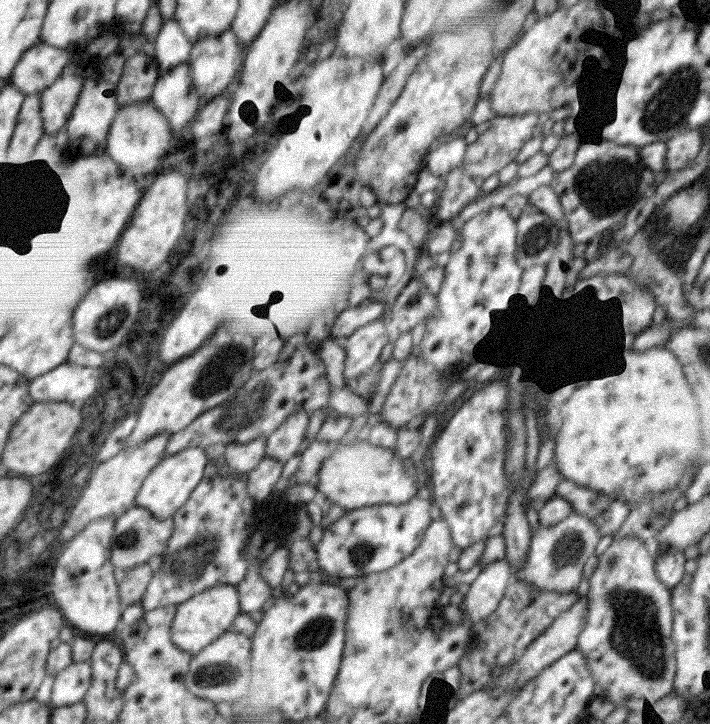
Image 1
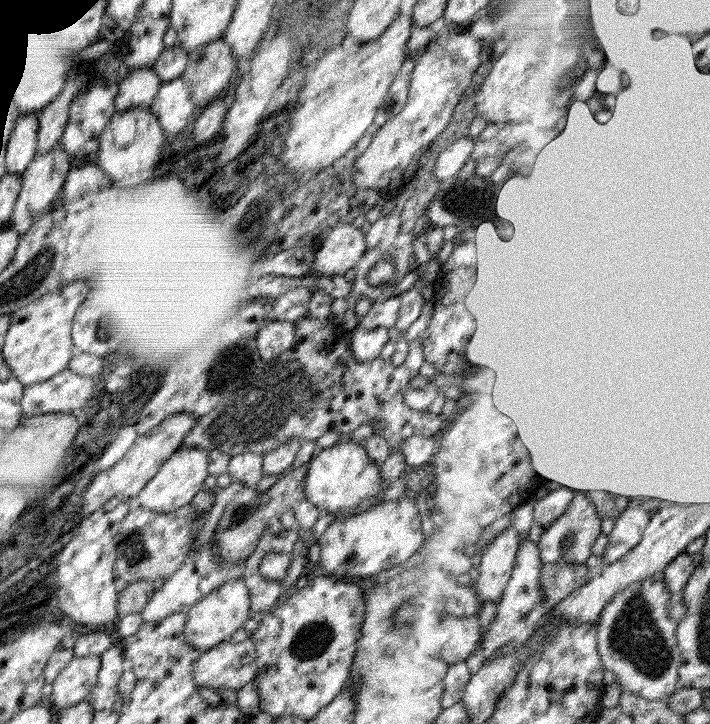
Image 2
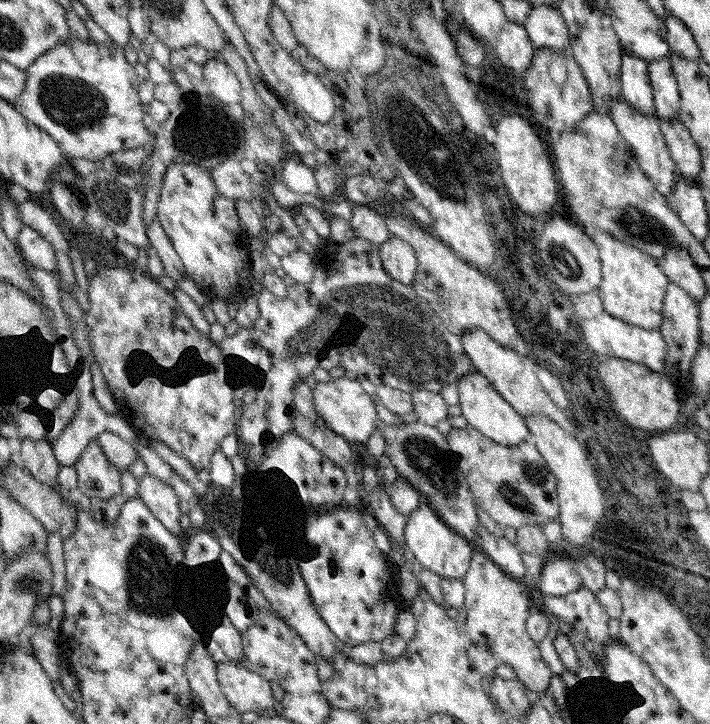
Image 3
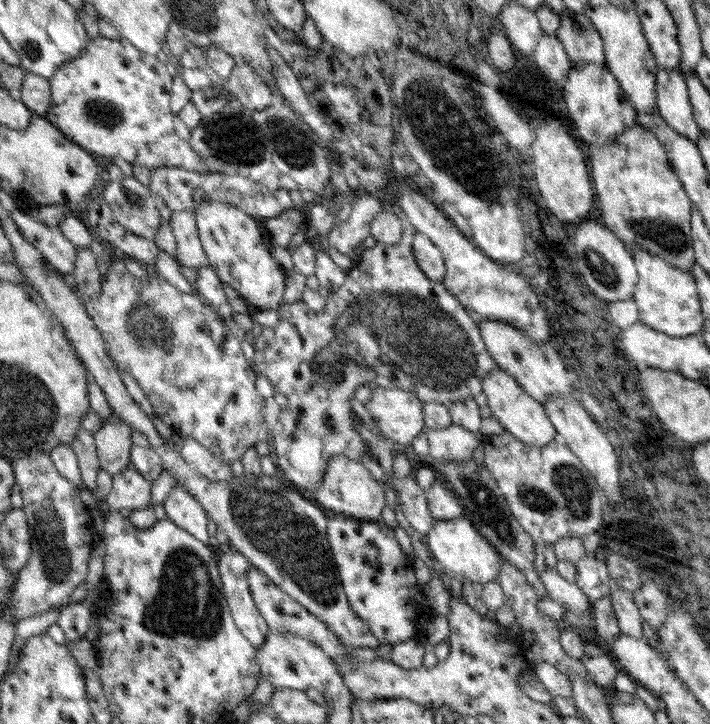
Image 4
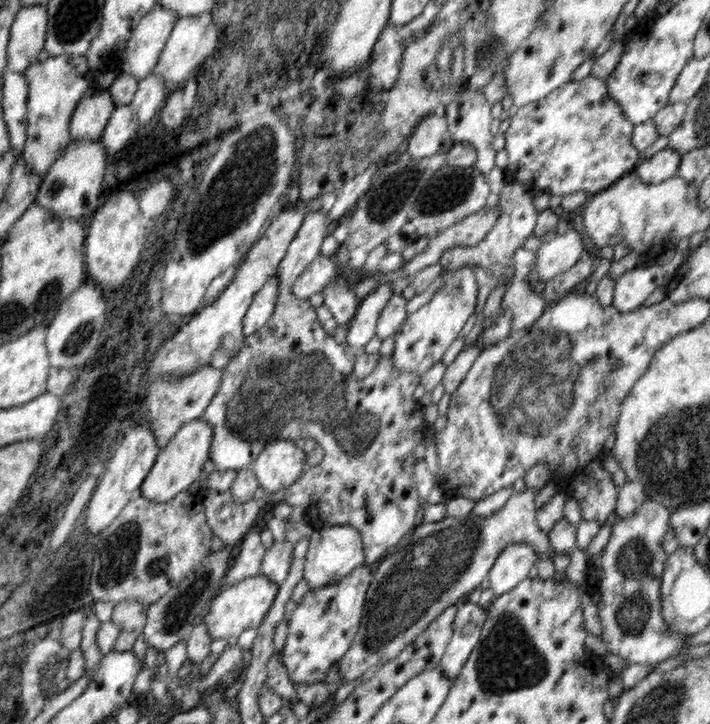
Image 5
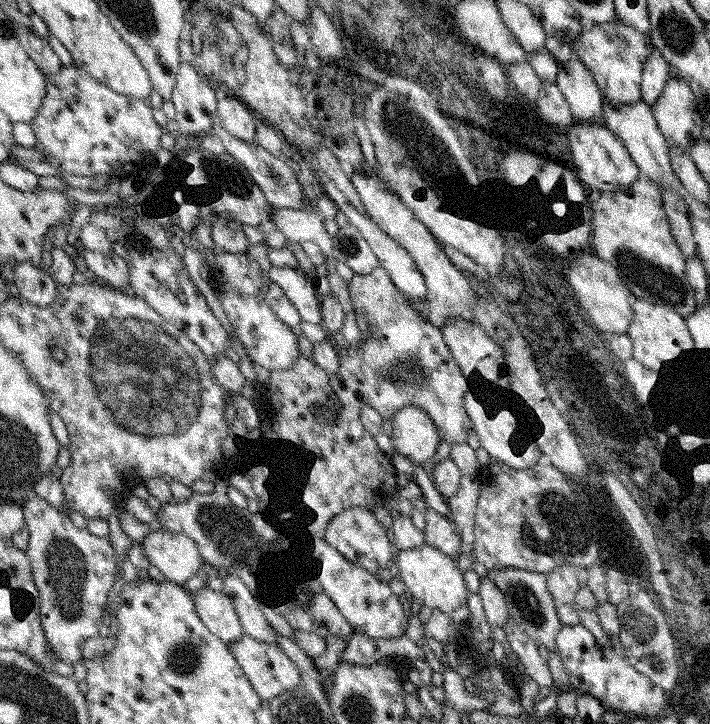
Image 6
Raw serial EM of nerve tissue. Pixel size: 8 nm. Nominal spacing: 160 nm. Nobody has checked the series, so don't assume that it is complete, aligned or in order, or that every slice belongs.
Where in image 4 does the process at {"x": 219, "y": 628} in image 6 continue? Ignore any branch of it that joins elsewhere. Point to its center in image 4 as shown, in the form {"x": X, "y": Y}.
{"x": 233, "y": 569}

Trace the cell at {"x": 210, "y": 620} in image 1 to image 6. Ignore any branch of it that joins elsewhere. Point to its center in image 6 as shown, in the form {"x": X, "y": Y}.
{"x": 431, "y": 577}

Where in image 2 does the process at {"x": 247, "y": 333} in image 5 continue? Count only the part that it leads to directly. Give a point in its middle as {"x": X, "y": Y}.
{"x": 274, "y": 337}

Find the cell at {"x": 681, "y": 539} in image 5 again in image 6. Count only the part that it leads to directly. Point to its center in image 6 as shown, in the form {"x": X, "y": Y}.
{"x": 4, "y": 519}

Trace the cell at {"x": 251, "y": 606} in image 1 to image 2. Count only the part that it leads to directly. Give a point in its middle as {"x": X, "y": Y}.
{"x": 264, "y": 594}

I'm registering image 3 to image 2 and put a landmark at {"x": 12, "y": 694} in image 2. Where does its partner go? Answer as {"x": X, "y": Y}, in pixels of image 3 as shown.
{"x": 651, "y": 640}

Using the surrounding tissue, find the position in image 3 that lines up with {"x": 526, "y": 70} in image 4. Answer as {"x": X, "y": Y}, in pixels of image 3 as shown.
{"x": 493, "y": 59}

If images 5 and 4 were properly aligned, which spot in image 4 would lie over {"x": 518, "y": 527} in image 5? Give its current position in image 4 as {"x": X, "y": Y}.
{"x": 170, "y": 471}

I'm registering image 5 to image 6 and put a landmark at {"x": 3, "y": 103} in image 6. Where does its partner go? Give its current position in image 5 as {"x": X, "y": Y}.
{"x": 663, "y": 100}

